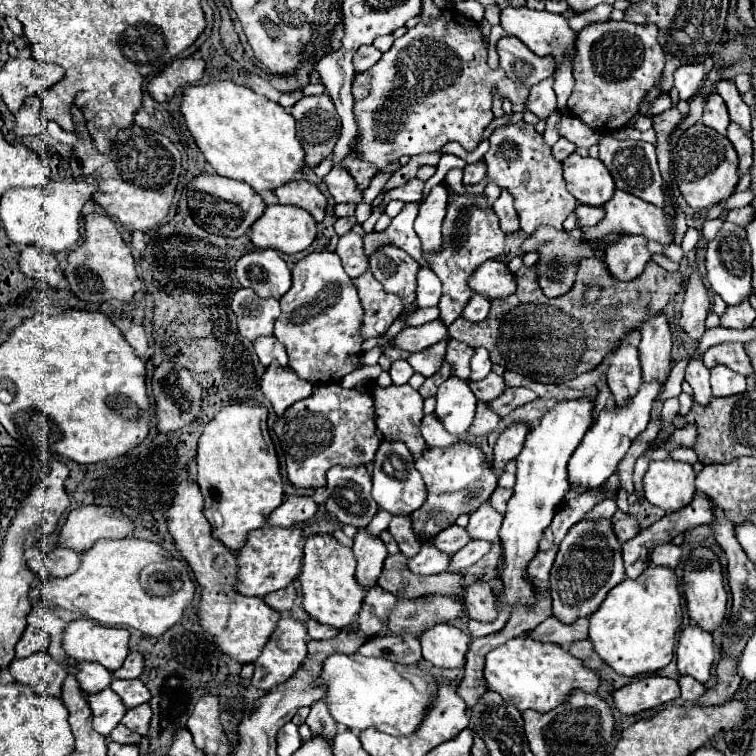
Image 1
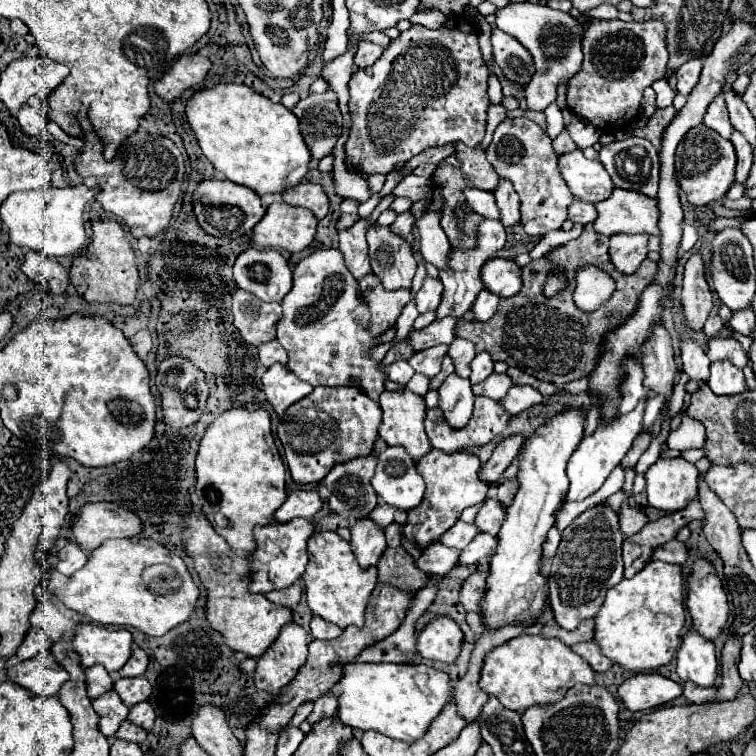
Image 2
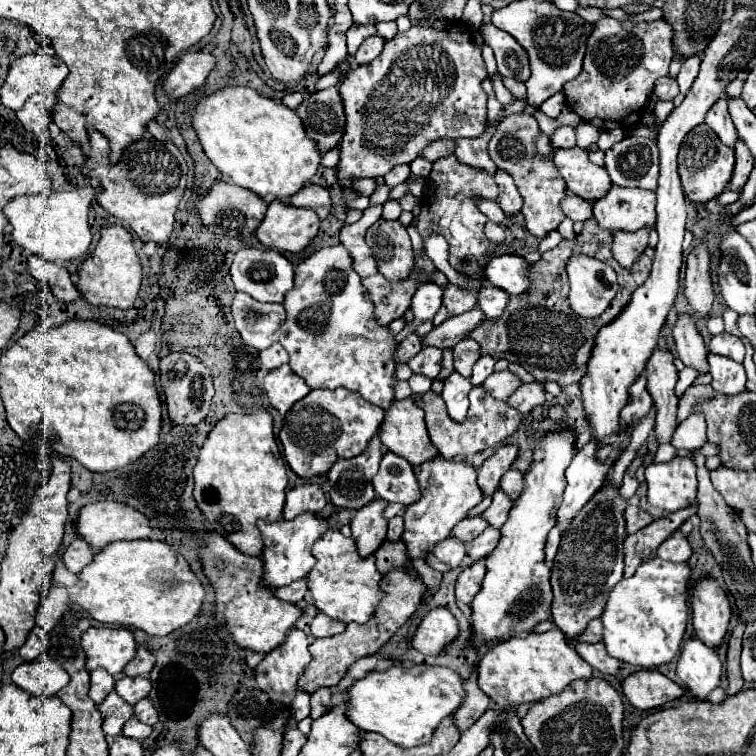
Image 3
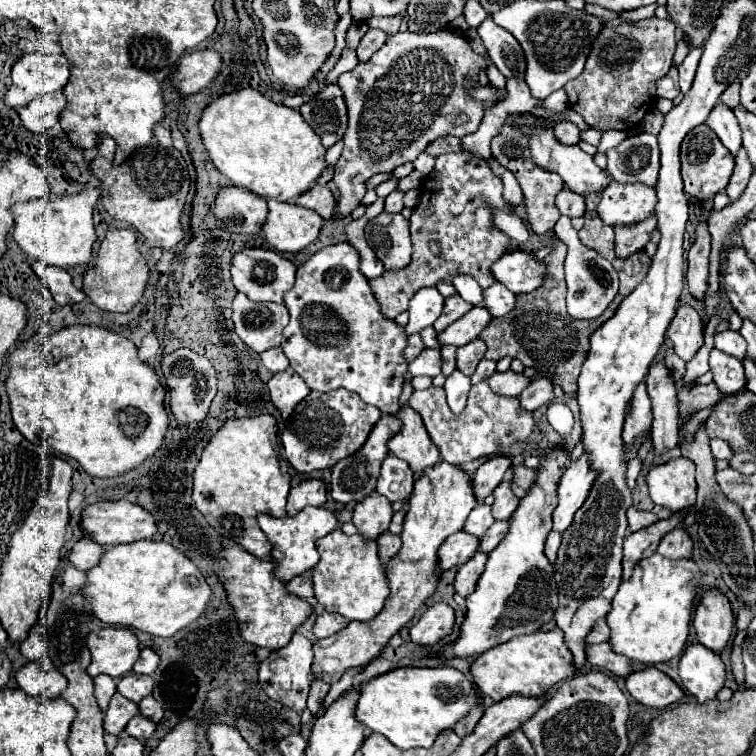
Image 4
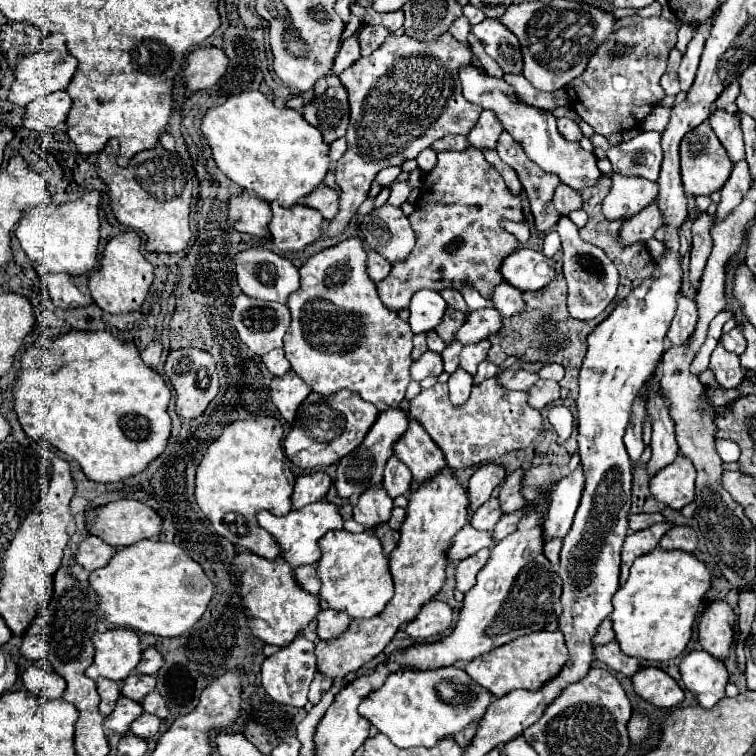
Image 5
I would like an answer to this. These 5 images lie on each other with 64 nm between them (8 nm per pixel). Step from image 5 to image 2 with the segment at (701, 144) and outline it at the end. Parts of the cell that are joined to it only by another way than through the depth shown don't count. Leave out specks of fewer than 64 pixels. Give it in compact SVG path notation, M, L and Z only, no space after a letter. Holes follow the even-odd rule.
M704 124L692 128L678 144L676 150L676 178L680 190L686 194L692 206L708 206L726 196L730 186L734 184L734 166L736 152L730 140L724 140L718 132L706 128Z

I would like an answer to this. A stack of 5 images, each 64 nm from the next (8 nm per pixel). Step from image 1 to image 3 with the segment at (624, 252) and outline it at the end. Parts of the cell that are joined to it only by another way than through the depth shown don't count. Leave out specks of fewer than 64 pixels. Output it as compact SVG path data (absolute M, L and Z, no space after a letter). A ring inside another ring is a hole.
M642 228L636 232L614 232L612 256L624 268L632 268L632 264L640 258L640 254L648 246L650 228Z

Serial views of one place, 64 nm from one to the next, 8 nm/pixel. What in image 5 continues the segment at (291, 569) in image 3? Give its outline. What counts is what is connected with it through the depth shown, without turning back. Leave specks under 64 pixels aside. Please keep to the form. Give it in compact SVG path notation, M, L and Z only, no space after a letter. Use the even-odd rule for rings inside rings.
M316 502L316 504L308 504L300 510L294 510L286 516L274 516L270 512L260 512L258 514L258 524L270 532L274 536L274 540L278 540L278 546L282 548L282 558L290 564L290 568L298 568L304 564L316 564L320 560L322 552L318 548L318 538L322 538L328 530L340 530L344 520L338 512L338 508L330 502Z

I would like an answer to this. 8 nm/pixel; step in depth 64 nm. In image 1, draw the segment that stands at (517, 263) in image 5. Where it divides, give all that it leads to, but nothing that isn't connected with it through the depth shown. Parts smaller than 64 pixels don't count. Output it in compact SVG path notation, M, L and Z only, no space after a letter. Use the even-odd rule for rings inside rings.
M488 260L488 262L480 264L480 268L476 268L476 272L472 274L472 280L468 280L468 284L472 284L472 292L476 292L488 300L504 298L504 296L510 296L512 292L516 292L514 274L510 274L508 266L498 260Z

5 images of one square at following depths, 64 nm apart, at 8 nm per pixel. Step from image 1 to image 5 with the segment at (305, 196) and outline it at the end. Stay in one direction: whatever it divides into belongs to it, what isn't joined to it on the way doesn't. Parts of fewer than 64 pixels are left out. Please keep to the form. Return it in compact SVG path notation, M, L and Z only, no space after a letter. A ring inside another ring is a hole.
M320 184L304 200L300 200L300 204L318 210L324 216L324 220L332 220L338 212L338 192L324 186L324 184Z

